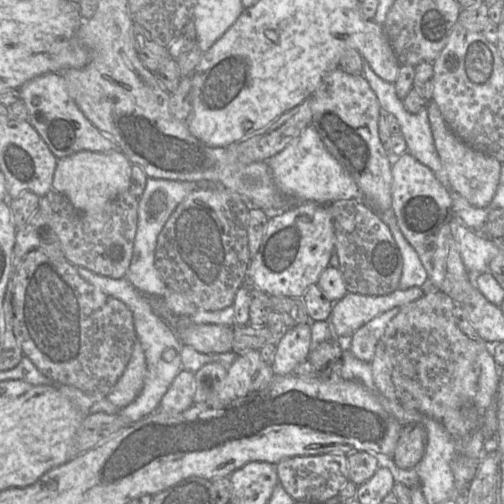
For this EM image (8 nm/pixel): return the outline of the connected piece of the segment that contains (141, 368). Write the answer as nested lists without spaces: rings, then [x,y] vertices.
[[[136,339],[126,369],[107,395],[108,400],[119,409],[132,403],[143,389],[146,372],[145,354],[141,344]]]

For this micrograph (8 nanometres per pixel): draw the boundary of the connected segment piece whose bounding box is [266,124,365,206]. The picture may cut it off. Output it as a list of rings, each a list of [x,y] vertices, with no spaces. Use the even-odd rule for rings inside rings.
[[[311,124],[266,162],[279,189],[298,203],[312,201],[327,206],[343,199],[365,201],[352,176],[326,149],[317,130]]]

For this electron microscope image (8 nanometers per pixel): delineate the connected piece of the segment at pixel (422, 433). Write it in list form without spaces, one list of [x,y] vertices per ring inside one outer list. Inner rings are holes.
[[[420,423],[402,426],[392,460],[395,465],[407,470],[413,468],[422,458],[427,442],[427,432]]]

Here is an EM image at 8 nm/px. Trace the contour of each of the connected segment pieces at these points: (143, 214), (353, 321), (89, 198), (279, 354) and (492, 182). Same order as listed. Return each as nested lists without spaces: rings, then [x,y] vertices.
[[[147,178],[143,194],[138,202],[138,222],[134,240],[133,255],[125,278],[142,294],[163,298],[167,293],[167,285],[155,268],[155,249],[160,231],[166,221],[183,199],[196,190],[214,190],[225,188],[222,184],[200,180],[196,182],[168,179]]]
[[[421,287],[397,289],[388,295],[347,293],[334,303],[329,323],[336,337],[351,336],[361,326],[394,307],[402,307],[424,294]]]
[[[119,149],[108,152],[79,151],[58,159],[52,190],[65,195],[80,211],[95,211],[129,190],[131,167],[132,163]]]
[[[312,323],[287,328],[277,339],[276,354],[271,368],[276,375],[292,374],[294,368],[308,360]]]
[[[433,100],[427,101],[428,119],[434,145],[452,188],[472,206],[487,206],[498,186],[501,163],[496,158],[488,156],[460,140],[444,121],[437,104]]]

